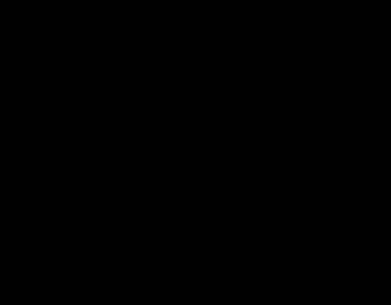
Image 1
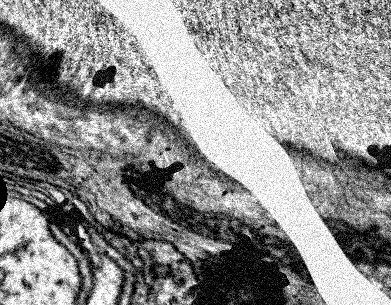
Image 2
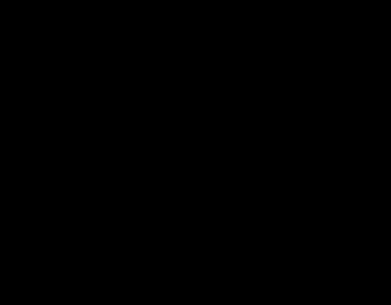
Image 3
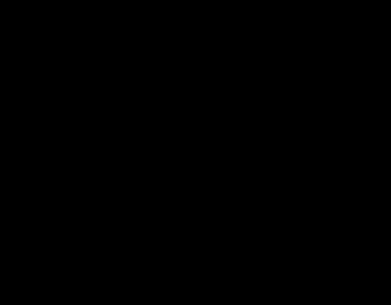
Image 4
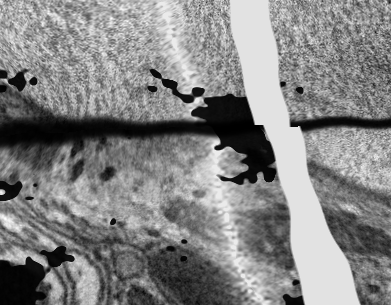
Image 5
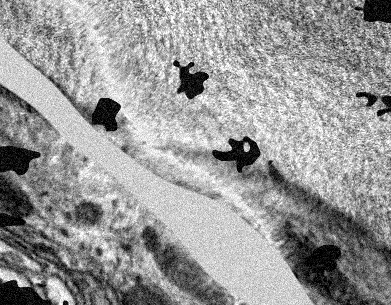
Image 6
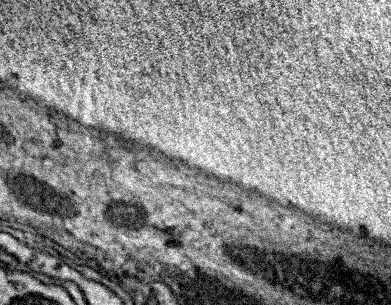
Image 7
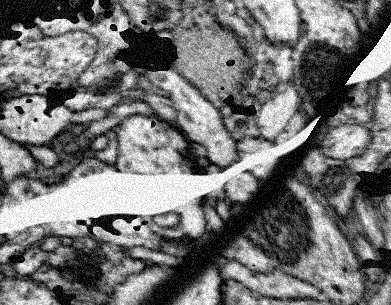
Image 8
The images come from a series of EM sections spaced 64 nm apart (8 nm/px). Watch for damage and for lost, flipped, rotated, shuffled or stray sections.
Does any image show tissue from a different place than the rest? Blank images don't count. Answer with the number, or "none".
8

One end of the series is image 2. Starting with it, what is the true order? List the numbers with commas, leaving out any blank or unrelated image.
2, 5, 6, 7

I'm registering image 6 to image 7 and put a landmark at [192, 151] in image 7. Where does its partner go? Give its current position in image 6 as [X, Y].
[163, 133]

